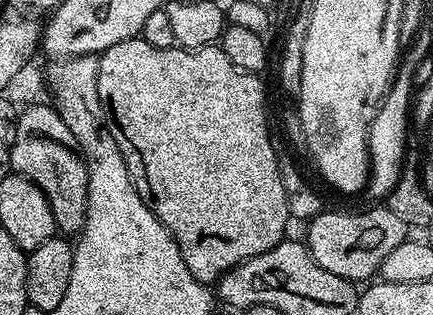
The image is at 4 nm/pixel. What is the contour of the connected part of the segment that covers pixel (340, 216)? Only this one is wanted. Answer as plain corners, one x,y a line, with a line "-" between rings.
375,205
372,211
328,211
323,209
306,224
305,246
313,261
337,277
352,281
370,280
378,272
381,261
397,249
397,245
408,242
409,225
397,217
386,205

